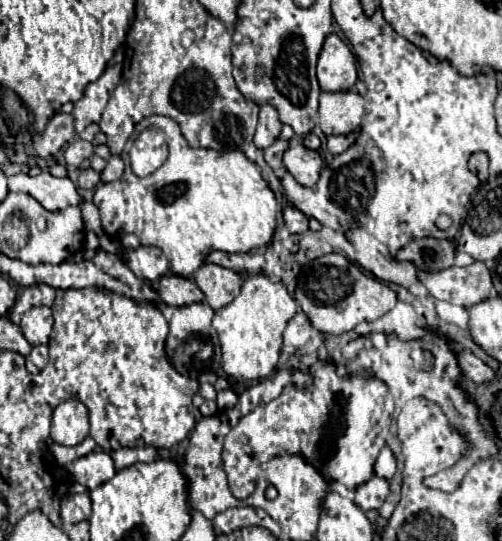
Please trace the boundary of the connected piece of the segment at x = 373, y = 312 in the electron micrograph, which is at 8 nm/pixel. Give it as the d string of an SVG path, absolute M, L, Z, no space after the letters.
M331 252L311 260L301 268L297 276L297 288L293 300L307 314L311 326L323 334L339 336L351 332L361 322L373 322L389 312L397 304L397 294L377 278L365 276L343 254Z

